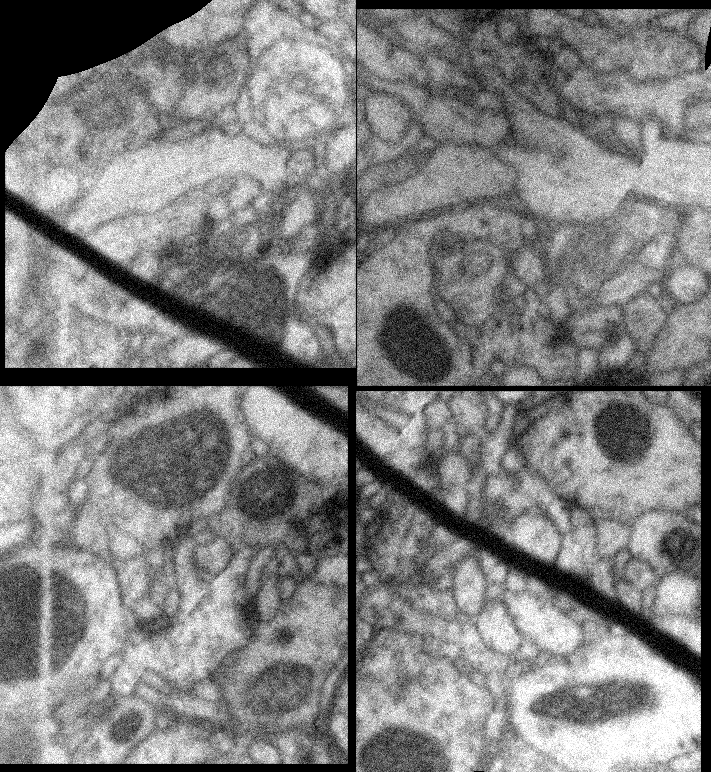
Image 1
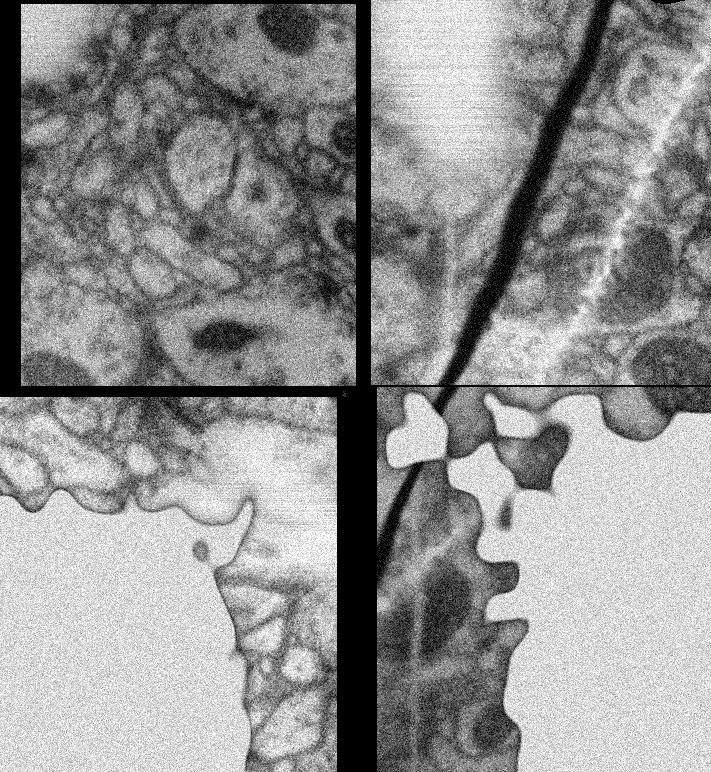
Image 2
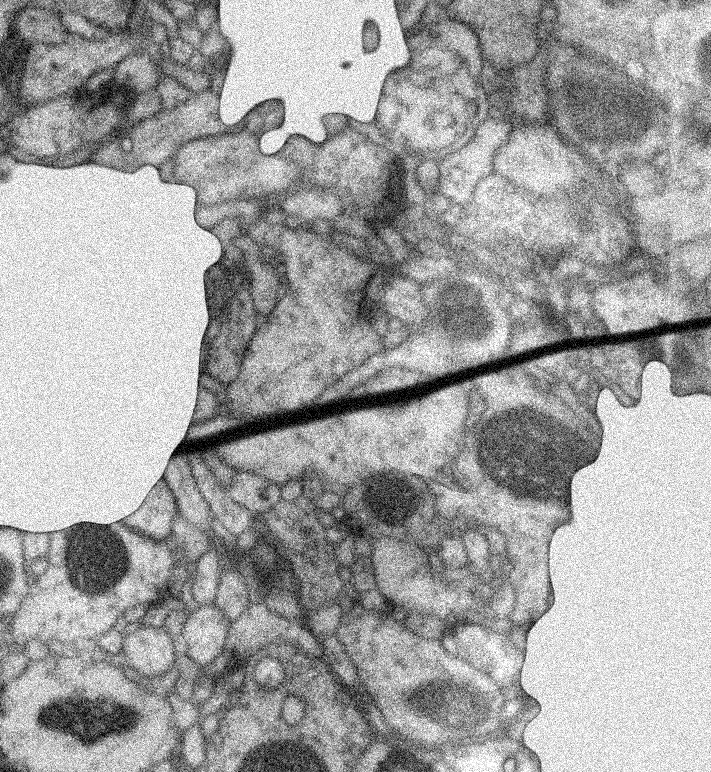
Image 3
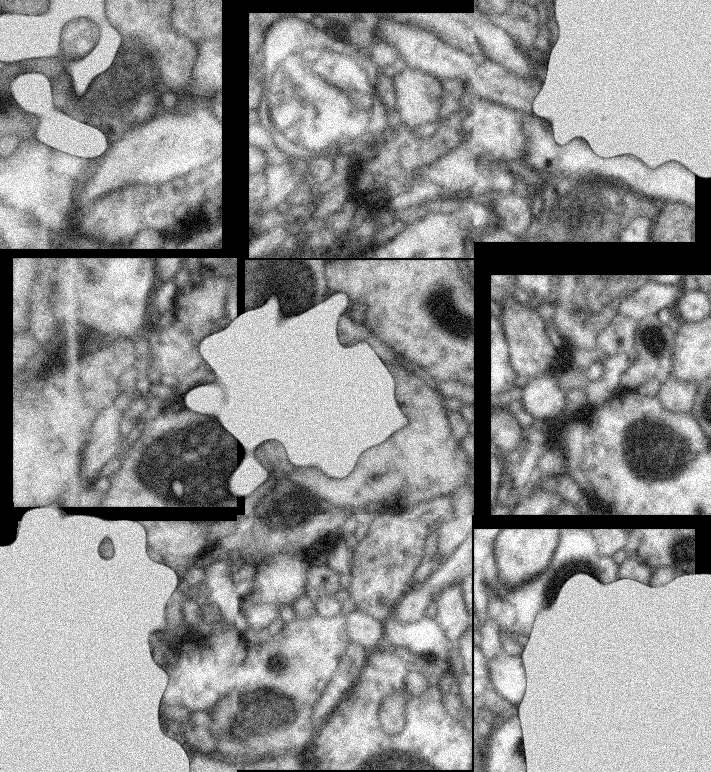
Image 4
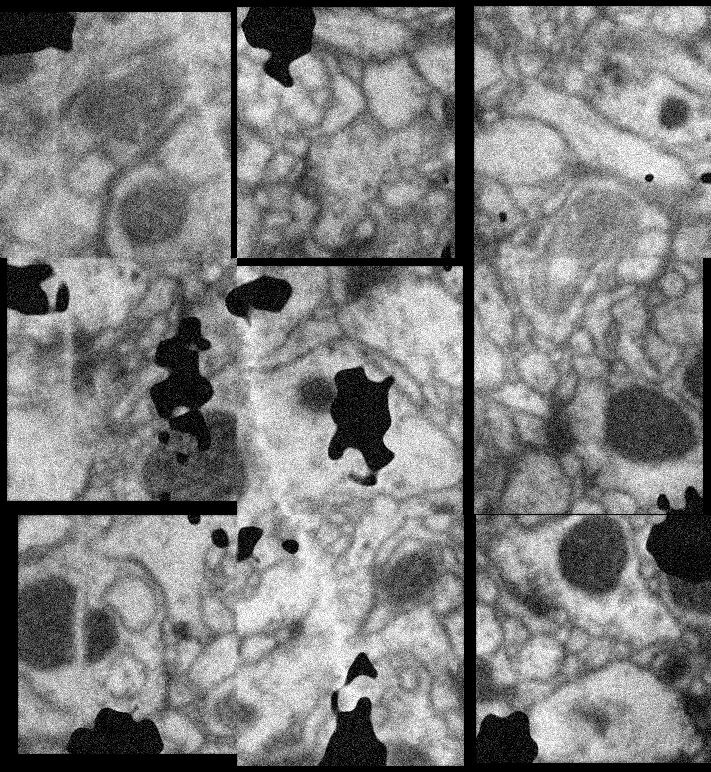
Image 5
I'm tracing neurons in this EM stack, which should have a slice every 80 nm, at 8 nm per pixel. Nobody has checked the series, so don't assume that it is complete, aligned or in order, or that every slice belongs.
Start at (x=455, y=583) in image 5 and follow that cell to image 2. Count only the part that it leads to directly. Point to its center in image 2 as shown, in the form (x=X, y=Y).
(x=120, y=237)

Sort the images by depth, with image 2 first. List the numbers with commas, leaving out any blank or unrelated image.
2, 1, 4, 3, 5

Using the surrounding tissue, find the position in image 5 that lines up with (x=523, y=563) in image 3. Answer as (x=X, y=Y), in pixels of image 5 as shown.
(x=185, y=571)

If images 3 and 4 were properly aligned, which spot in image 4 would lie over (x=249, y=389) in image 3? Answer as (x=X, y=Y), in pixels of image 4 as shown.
(x=501, y=379)

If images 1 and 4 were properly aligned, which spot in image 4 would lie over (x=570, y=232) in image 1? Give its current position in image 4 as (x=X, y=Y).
(x=567, y=188)

